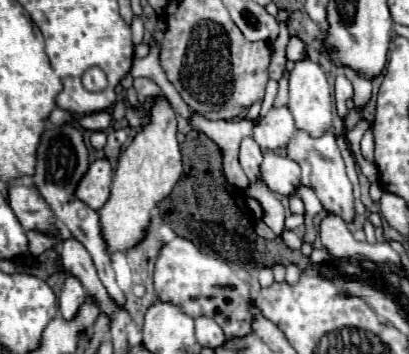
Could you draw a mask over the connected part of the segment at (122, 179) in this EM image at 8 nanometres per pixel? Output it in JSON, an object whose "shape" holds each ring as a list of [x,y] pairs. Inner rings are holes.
{"shape":[[[155,99],[149,125],[145,125],[133,143],[121,153],[111,185],[115,191],[111,191],[109,201],[99,209],[101,233],[105,235],[109,253],[127,251],[145,239],[153,209],[171,193],[173,185],[181,177],[181,171],[183,167],[177,143],[175,111],[167,99]]]}

